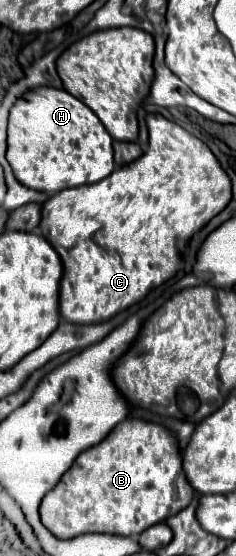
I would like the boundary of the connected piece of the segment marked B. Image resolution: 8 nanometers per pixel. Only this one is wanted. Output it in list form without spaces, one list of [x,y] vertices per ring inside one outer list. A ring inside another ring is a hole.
[[[130,419],[118,423],[106,439],[82,451],[60,483],[44,495],[40,521],[58,539],[84,533],[138,537],[154,523],[166,521],[194,497],[182,471],[176,437],[162,425]]]

